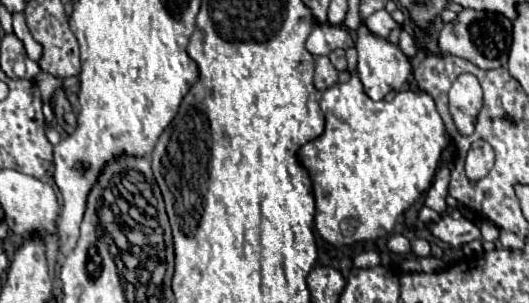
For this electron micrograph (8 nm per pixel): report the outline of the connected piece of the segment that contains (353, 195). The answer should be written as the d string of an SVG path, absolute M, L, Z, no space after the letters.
M351 72L351 78L345 84L335 84L323 92L319 105L327 120L325 132L299 150L299 158L309 170L313 182L317 232L333 246L387 238L397 216L415 204L427 186L431 186L441 162L441 152L449 144L449 136L437 112L435 100L425 90L403 90L397 92L391 102L375 102L363 92L357 72Z

